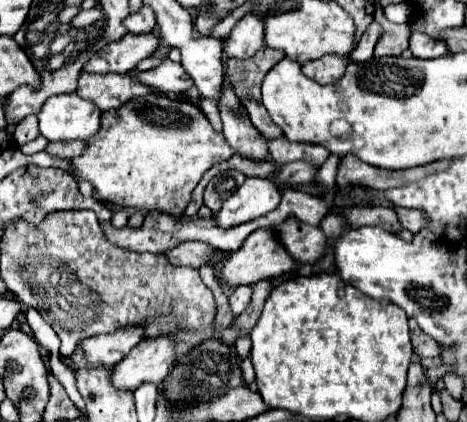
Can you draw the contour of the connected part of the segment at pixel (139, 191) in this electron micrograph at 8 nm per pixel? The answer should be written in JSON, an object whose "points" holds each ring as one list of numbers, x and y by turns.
{"points":[[149,93,145,97,129,99,119,109,111,109,101,115,101,129,85,141,85,151,79,157,69,159,69,175,75,181,89,181,95,189,95,197,103,203,109,203,109,207,137,209,143,213,159,209,173,219,181,219,203,173,211,165,229,159,233,153,235,151,227,145,225,137,213,131,197,105]]}

